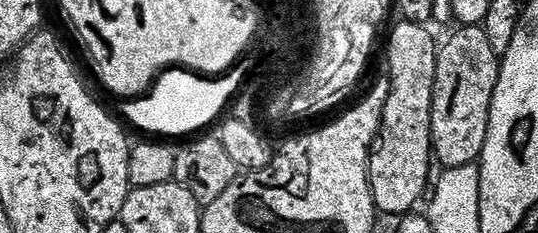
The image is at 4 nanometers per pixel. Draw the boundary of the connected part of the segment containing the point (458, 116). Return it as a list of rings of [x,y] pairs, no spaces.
[[[464,25],[461,31],[439,48],[436,57],[436,84],[432,102],[432,150],[434,159],[444,169],[468,169],[480,159],[486,143],[487,126],[490,125],[491,98],[499,81],[501,56],[494,53],[483,26]]]

